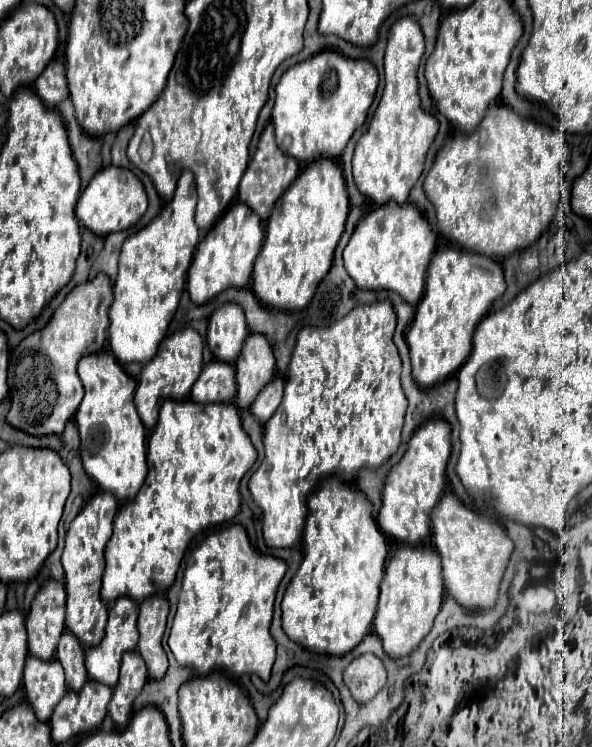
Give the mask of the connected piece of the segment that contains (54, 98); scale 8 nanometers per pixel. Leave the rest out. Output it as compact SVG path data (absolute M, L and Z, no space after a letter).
M55 58L47 64L43 74L35 80L35 90L47 108L55 108L59 102L63 102L69 96L65 66L61 60Z

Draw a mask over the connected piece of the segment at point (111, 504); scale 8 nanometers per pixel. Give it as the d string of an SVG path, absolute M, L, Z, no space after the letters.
M99 492L95 494L77 518L71 522L65 550L63 550L63 568L65 568L65 590L67 590L67 618L65 626L71 630L85 646L97 646L105 634L107 626L107 604L101 600L101 578L103 578L103 550L111 538L113 518L117 514L117 500L113 494Z

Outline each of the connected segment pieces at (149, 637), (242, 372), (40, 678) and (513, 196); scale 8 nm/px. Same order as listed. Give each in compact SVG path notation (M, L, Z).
M153 594L139 604L137 626L141 638L137 650L145 658L151 678L163 678L163 674L167 672L167 656L161 646L167 628L167 616L169 616L169 602L163 594Z
M249 334L239 358L235 360L237 372L237 406L249 408L253 398L275 376L273 348L263 334Z
M27 656L23 686L37 718L41 722L49 722L51 710L59 704L59 698L63 698L67 690L61 662L55 658L43 662L35 656Z
M491 104L491 110L487 110L479 130L471 134L455 132L449 138L449 144L445 142L425 178L425 194L433 206L437 204L435 212L439 232L461 248L489 258L507 256L519 248L527 248L547 228L557 210L563 194L563 158L565 144L559 132L553 132L549 126L533 118L515 114L515 110L511 110L507 104Z

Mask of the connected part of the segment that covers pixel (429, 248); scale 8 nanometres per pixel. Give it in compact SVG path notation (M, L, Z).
M387 202L387 206L379 206L371 210L355 228L345 252L345 270L353 278L359 288L367 290L393 290L405 302L417 304L423 296L425 288L425 268L435 252L437 238L417 210L413 202L403 206L395 206L395 202Z

